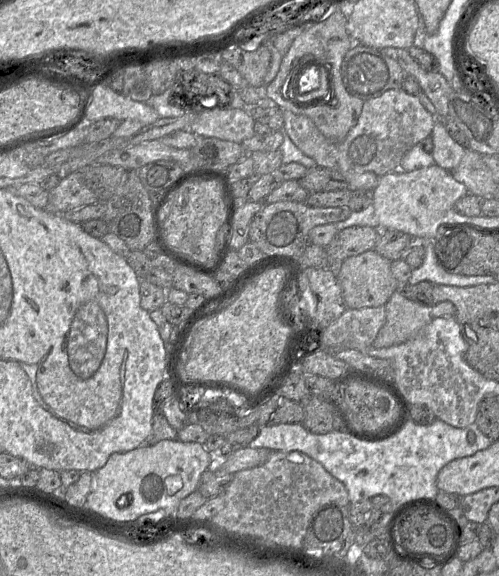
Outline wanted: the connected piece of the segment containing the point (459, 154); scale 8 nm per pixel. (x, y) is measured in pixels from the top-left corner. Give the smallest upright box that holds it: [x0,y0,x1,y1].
[431,118,466,170]

